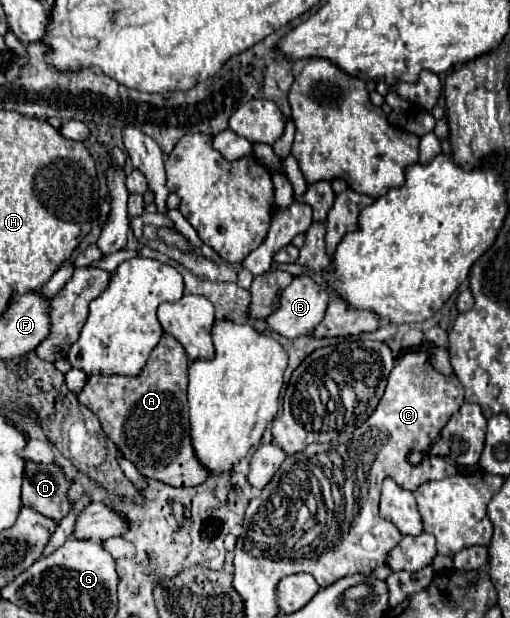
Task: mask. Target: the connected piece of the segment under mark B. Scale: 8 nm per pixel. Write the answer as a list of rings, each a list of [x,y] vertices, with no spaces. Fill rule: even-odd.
[[[295,277],[293,283],[283,289],[275,313],[265,319],[267,327],[287,339],[307,335],[321,323],[327,301],[329,293],[325,287],[311,277]]]

